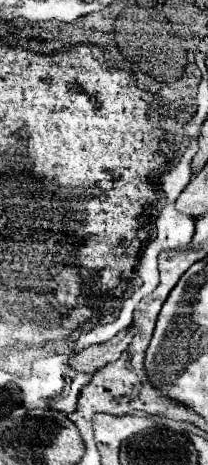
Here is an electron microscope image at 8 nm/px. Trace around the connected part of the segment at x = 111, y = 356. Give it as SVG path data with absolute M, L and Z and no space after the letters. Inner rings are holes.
M128 328L126 332L120 332L120 336L116 336L116 340L100 344L100 346L90 346L84 352L80 352L78 356L74 356L72 364L80 370L80 372L96 372L98 368L102 368L108 362L114 362L116 358L120 358L122 350L126 350L126 346L130 344L134 336L134 328Z

